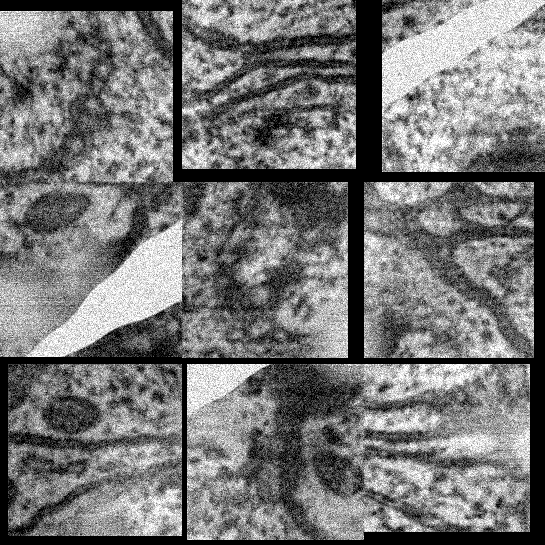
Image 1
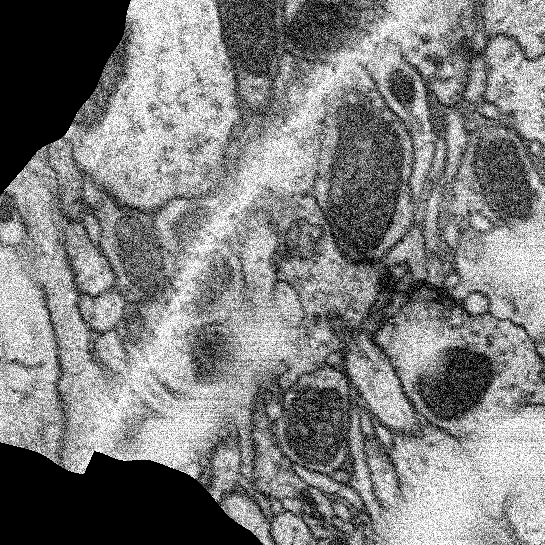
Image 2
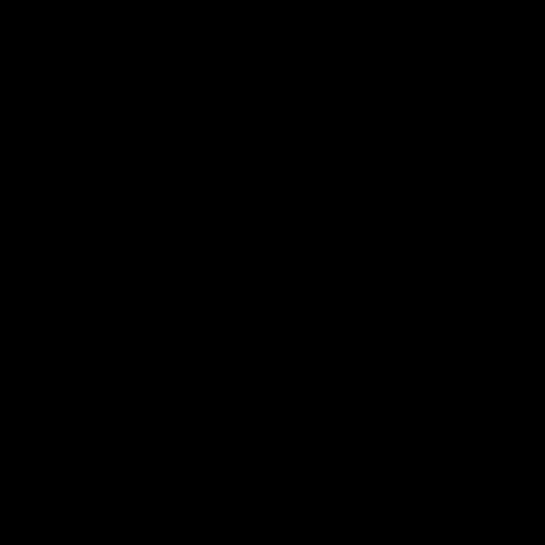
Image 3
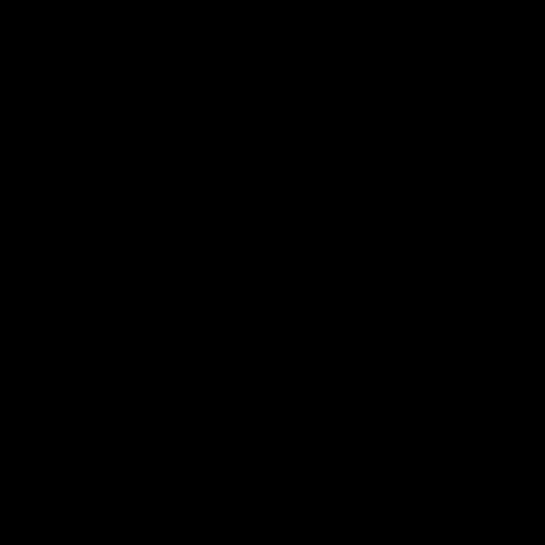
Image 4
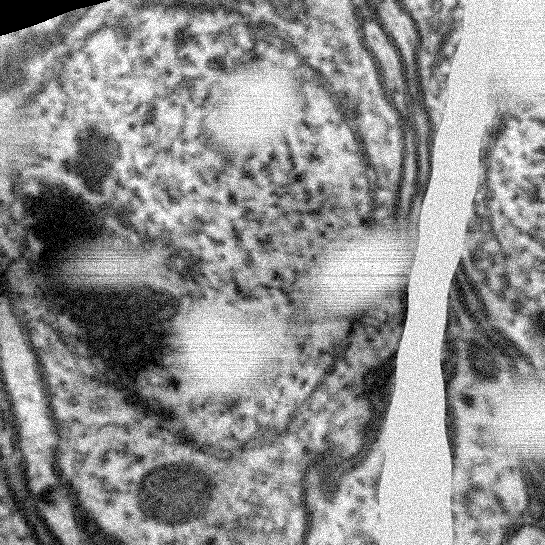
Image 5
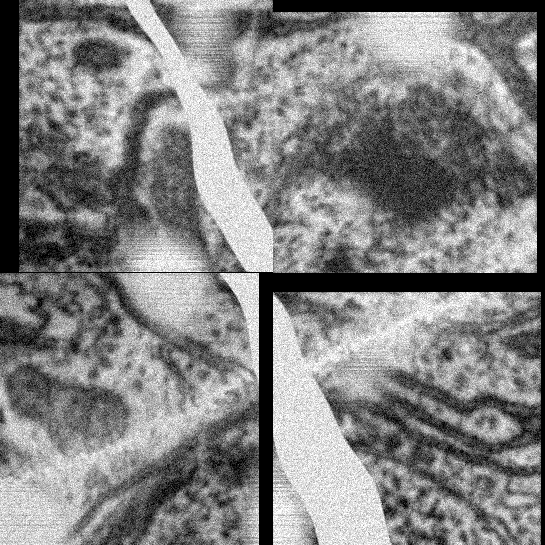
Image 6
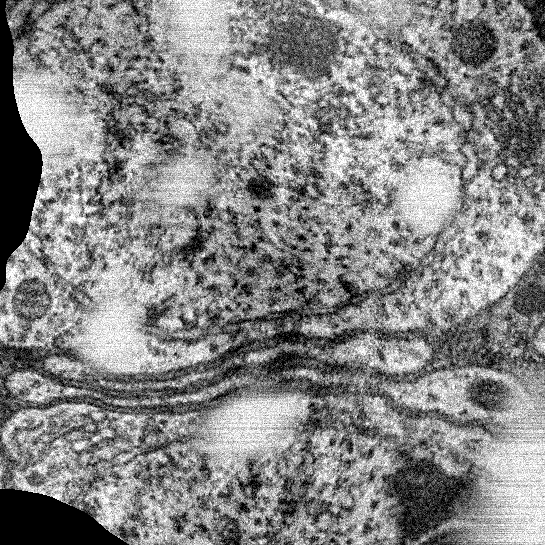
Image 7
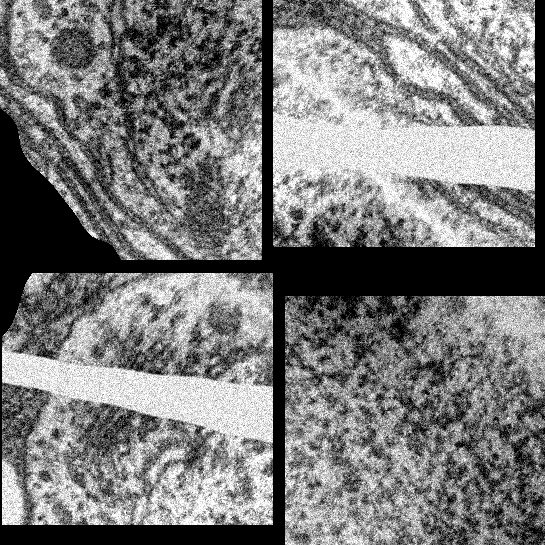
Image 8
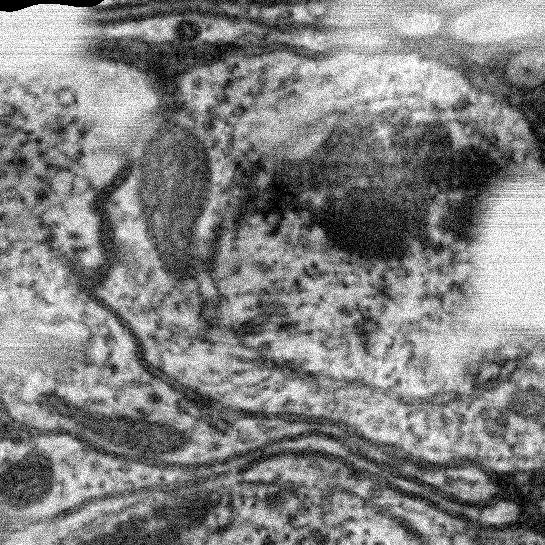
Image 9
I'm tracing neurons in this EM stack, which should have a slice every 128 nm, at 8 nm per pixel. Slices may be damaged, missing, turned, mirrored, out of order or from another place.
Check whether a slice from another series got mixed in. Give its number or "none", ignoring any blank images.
2

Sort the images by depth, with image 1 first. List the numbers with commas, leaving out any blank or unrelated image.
1, 6, 9, 5, 7, 8

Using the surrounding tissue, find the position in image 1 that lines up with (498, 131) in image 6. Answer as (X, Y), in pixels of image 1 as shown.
(439, 304)

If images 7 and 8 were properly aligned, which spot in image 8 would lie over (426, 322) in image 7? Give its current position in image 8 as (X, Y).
(344, 54)

